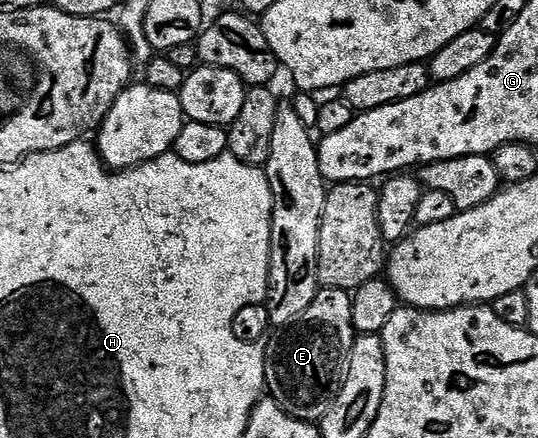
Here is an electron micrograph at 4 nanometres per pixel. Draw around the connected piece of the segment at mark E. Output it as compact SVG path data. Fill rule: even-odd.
M321 288L315 294L311 306L307 306L307 310L303 310L301 317L294 320L278 335L281 337L270 346L269 356L267 352L264 357L265 382L272 399L280 402L294 416L300 416L302 420L320 422L327 414L327 410L331 410L331 406L343 386L345 375L349 369L351 346L355 339L351 322L352 301L352 295L342 288Z

